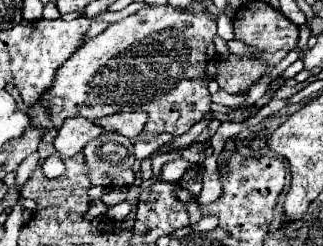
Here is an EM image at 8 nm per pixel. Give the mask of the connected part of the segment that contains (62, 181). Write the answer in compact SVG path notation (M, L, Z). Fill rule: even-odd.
M74 154L72 158L64 158L64 164L66 164L66 172L54 180L48 180L40 170L36 170L30 178L28 178L28 188L24 186L20 190L20 194L24 198L30 198L36 202L36 212L42 214L48 224L54 224L58 220L72 220L72 212L76 210L78 214L84 214L88 210L88 188L90 188L90 178L86 174L86 166L84 166L84 158L82 154ZM44 208L44 210L40 210Z

